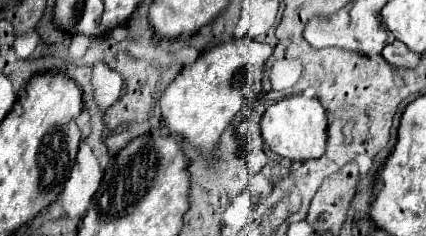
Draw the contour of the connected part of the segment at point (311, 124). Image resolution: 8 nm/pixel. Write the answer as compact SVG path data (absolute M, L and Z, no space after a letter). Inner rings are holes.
M302 94L284 98L280 102L274 102L266 108L262 116L262 138L276 154L290 158L290 160L308 160L308 158L320 158L326 150L326 108L318 98L306 98Z

